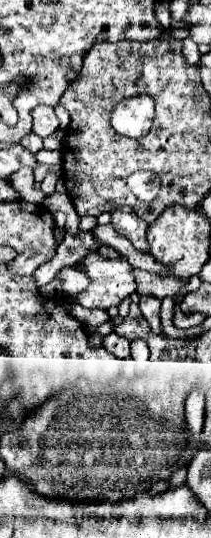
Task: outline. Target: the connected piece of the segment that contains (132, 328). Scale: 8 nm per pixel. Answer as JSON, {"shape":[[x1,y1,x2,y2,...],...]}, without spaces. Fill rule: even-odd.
{"shape":[[132,303,128,317,124,317,122,323,114,327,114,331,116,331,118,335,126,337,128,341,136,341,136,339,138,339,138,319,144,319,144,315,142,315,138,303]]}

